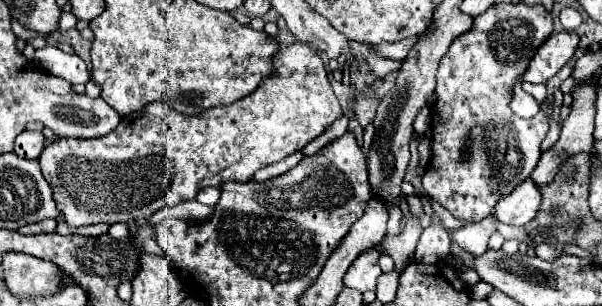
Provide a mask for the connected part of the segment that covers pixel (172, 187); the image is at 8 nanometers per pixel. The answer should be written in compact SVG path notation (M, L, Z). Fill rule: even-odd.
M300 42L286 46L276 52L274 66L276 72L270 78L266 78L252 94L234 104L214 106L196 116L184 116L166 102L152 102L142 112L124 116L118 128L102 138L56 138L44 146L38 160L66 224L70 228L78 228L98 222L140 222L150 218L160 208L194 200L198 190L206 186L222 186L230 180L246 182L258 168L284 160L296 150L302 150L334 120L344 116L330 88L324 64L314 48Z

